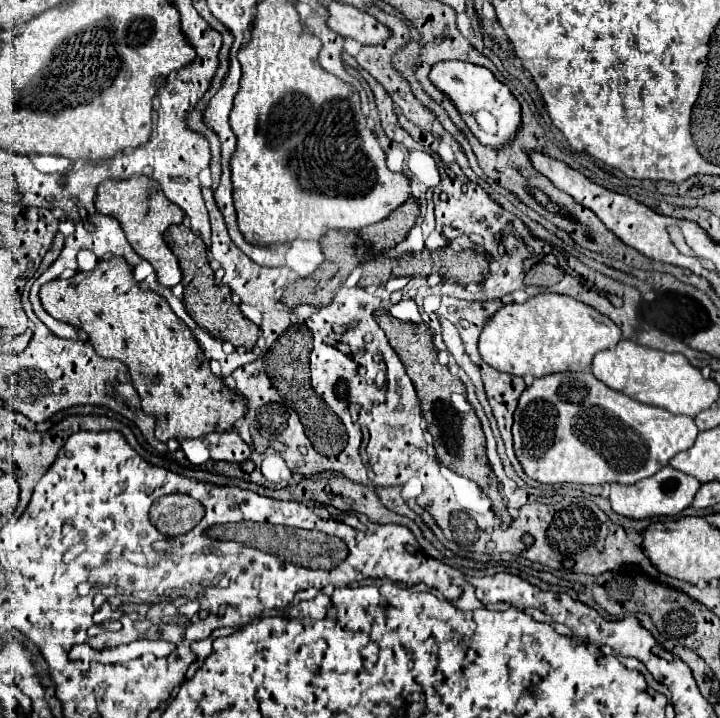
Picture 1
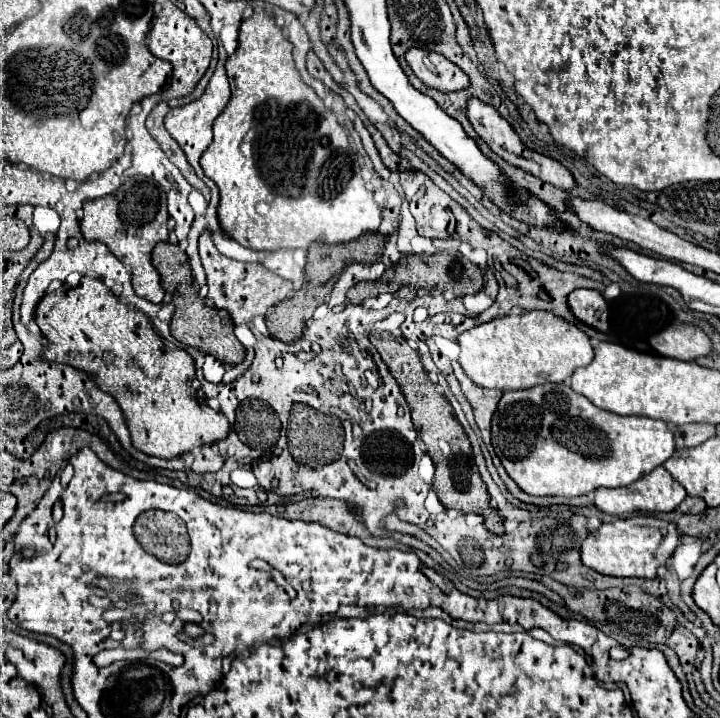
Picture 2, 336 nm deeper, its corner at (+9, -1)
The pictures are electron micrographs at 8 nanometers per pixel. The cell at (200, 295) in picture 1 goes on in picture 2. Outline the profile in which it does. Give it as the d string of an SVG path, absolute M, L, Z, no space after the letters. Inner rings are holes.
M169 241L157 243L155 245L155 269L161 275L163 289L171 293L171 303L175 305L175 313L171 319L171 335L183 345L203 349L205 353L213 355L221 363L229 363L229 365L241 363L245 359L245 347L233 333L233 321L227 311L205 305L205 301L197 295L197 289L193 287L187 253L179 245L173 245Z

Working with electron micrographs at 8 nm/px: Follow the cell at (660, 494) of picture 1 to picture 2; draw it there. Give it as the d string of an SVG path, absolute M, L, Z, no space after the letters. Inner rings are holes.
M657 467L627 487L617 487L617 489L599 487L595 491L595 507L607 515L613 515L613 517L629 517L635 513L667 513L667 511L677 509L685 497L687 497L687 493L685 493L683 485L677 483L669 475L667 469Z

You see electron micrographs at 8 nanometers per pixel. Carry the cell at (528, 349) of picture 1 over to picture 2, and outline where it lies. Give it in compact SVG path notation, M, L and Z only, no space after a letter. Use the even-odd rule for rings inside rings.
M525 311L519 315L495 317L457 337L461 347L459 363L467 377L479 387L511 391L543 383L561 383L579 367L593 361L593 345L587 333L575 323L559 319L551 311Z

